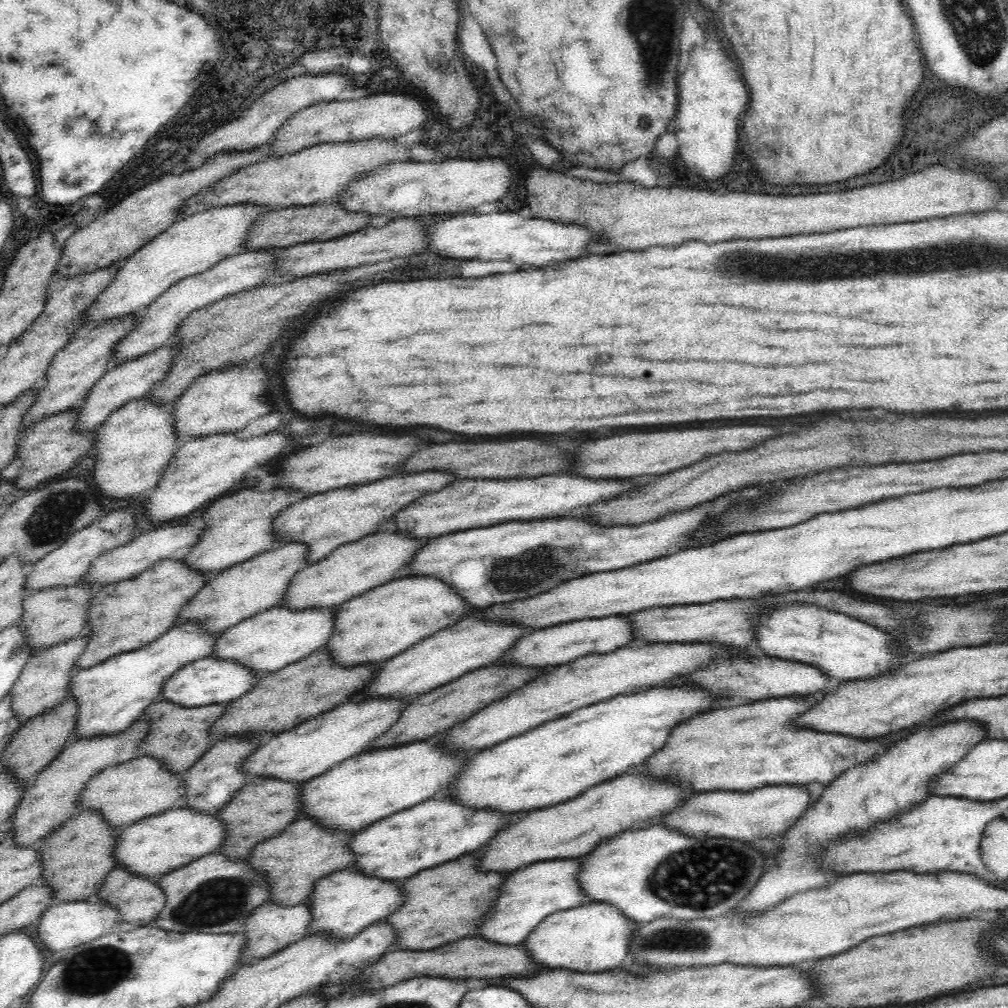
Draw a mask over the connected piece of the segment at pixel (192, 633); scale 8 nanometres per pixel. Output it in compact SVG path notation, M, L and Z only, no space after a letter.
M187 620L171 626L159 640L145 648L122 652L90 668L80 667L70 684L70 695L74 695L80 703L79 724L71 740L125 731L145 714L144 710L150 704L163 700L164 682L168 678L191 662L212 657L220 636L222 631L214 633L206 629L202 621Z

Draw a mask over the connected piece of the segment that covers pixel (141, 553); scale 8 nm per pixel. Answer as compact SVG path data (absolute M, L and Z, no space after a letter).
M180 524L180 526L165 526L158 527L153 531L140 532L134 539L125 545L113 548L106 554L95 560L82 582L89 584L98 584L106 586L106 584L116 584L120 580L128 580L138 576L144 572L152 564L164 559L183 559L188 556L188 552L202 540L204 527L200 528L192 524Z

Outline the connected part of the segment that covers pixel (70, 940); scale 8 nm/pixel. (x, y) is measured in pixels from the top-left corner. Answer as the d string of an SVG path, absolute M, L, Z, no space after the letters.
M93 897L85 901L60 901L54 902L38 920L34 927L34 933L42 946L48 951L52 950L53 960L58 962L68 956L75 956L76 948L80 945L92 942L100 936L107 935L114 930L124 929L125 925L120 924L120 909L118 907Z

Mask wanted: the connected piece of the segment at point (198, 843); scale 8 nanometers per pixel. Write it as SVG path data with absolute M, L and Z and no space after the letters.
M183 805L143 818L130 826L119 828L116 862L138 875L159 880L163 874L184 867L201 856L218 852L226 838L226 823L217 812L209 813Z

